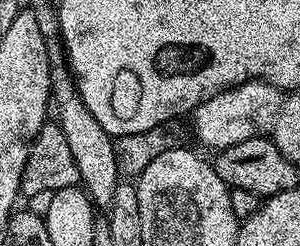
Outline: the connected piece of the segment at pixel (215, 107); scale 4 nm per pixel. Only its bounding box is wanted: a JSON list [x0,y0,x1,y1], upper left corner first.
[190,80,282,150]

